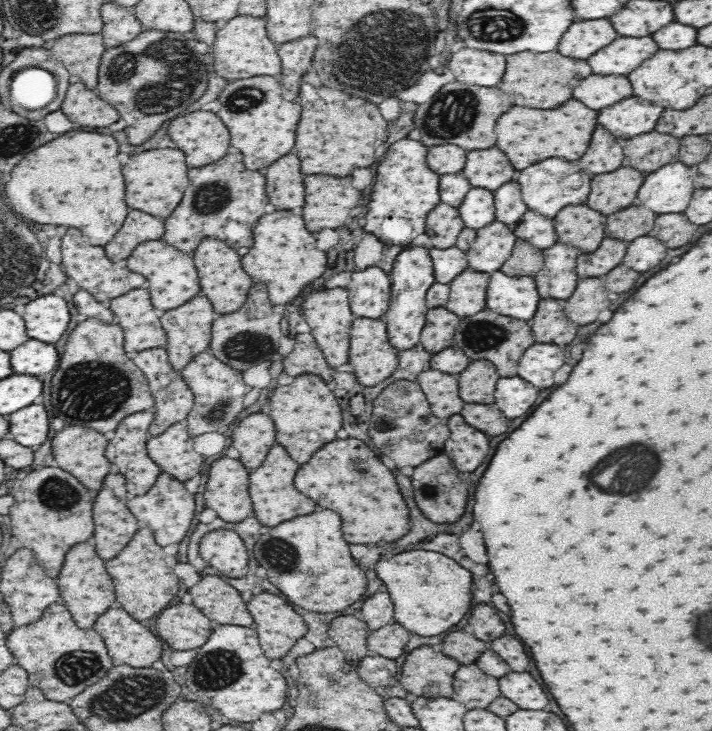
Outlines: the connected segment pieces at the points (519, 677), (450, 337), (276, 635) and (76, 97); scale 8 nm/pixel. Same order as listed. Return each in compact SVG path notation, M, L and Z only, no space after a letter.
M510 672L498 678L501 696L524 710L542 710L548 704L548 694L528 672Z
M444 306L428 309L426 318L420 345L431 353L453 347L454 333L461 317Z
M268 590L254 591L246 604L248 611L252 612L260 646L268 658L282 658L307 632L302 616L296 614L286 600L268 594Z
M70 83L65 96L62 112L77 127L102 128L118 122L118 112L114 107L104 102L94 90L87 89L84 83Z

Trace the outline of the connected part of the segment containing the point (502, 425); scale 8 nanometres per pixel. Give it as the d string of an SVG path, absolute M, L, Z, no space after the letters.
M465 403L461 415L465 421L474 428L498 436L508 432L508 418L502 416L496 404L468 404Z

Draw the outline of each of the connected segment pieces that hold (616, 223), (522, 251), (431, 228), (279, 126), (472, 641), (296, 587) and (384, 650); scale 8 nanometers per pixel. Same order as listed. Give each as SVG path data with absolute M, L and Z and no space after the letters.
M630 206L622 212L608 216L606 236L620 238L620 240L634 240L638 236L648 234L654 226L654 220L656 214L646 210L644 206Z
M518 239L510 256L499 271L506 276L531 276L534 278L535 273L542 268L542 264L538 266L538 262L542 258L540 250L542 249L535 248L530 242Z
M440 202L427 214L425 233L429 236L432 246L444 249L455 245L464 227L458 207Z
M260 75L236 80L228 84L226 90L220 94L220 104L222 108L218 110L218 116L228 126L232 146L242 152L248 170L266 168L294 148L296 124L300 120L302 108L300 104L282 98L282 88L276 78Z
M452 632L442 640L442 644L438 647L438 650L462 665L476 663L486 649L485 641L482 642L479 638L474 638L468 632Z
M332 510L312 512L308 516L296 516L294 520L286 520L284 524L278 524L268 534L262 534L260 540L254 545L255 560L260 562L260 568L264 566L268 570L268 574L264 574L264 570L261 570L263 576L268 576L270 582L278 590L282 590L282 594L290 602L302 606L306 611L340 612L348 608L350 604L362 600L366 592L366 576L358 568L358 564L352 560L348 542L342 538L342 532L340 532L340 524L342 524L340 516Z
M388 624L380 630L369 631L367 649L370 654L395 660L404 654L404 646L410 640L410 632L400 624Z

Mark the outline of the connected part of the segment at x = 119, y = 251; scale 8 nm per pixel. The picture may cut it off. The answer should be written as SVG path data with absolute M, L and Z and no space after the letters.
M130 210L126 222L122 224L122 228L114 236L114 240L110 240L110 244L104 246L106 256L110 260L120 262L120 260L128 258L140 242L160 240L162 234L164 234L164 220L154 218L140 210Z

